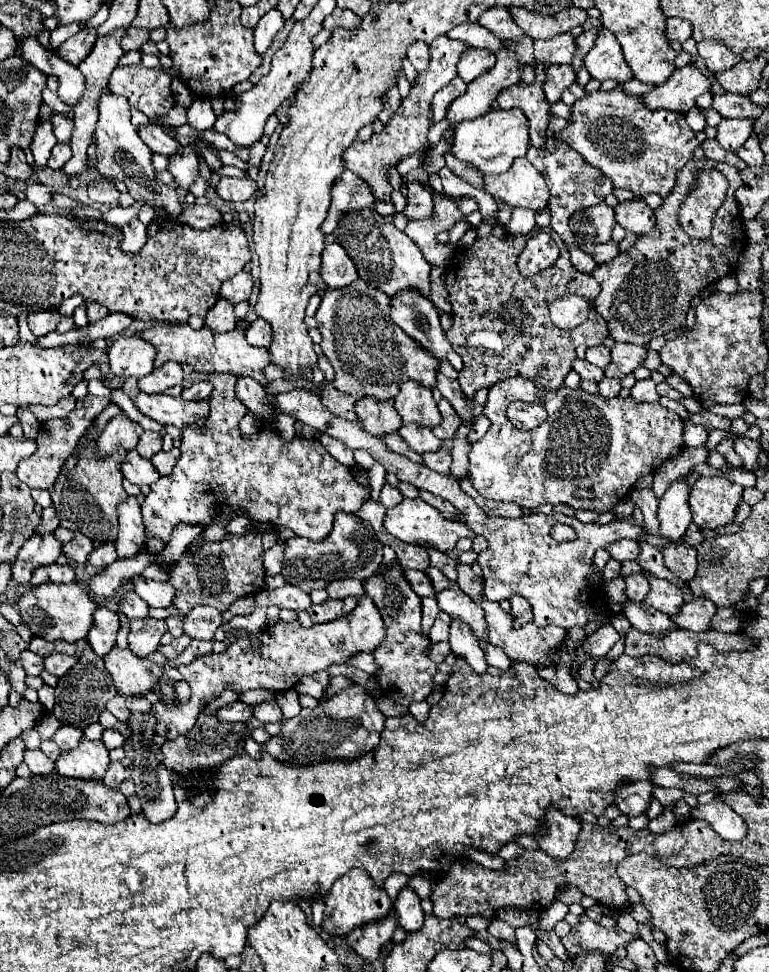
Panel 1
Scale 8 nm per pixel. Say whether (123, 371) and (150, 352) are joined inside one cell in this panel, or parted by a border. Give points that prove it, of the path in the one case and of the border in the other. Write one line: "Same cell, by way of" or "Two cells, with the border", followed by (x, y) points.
Same cell, by way of (129, 370), (132, 363)

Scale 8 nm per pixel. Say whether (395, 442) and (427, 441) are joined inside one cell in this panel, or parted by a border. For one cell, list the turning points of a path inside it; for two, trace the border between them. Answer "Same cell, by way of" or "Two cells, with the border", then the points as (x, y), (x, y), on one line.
Two cells, with the border (398, 432), (400, 437), (416, 453), (422, 454)

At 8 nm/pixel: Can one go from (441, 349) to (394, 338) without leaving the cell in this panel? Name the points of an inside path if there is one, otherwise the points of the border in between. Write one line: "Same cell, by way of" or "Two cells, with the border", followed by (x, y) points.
Two cells, with the border (391, 298), (390, 317), (392, 321), (409, 338), (418, 343), (424, 351), (436, 357), (439, 362)

